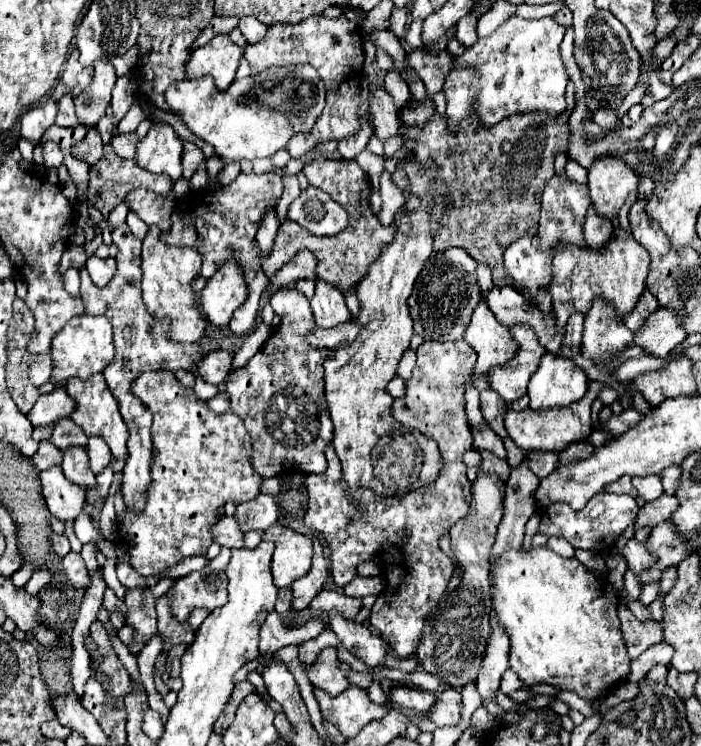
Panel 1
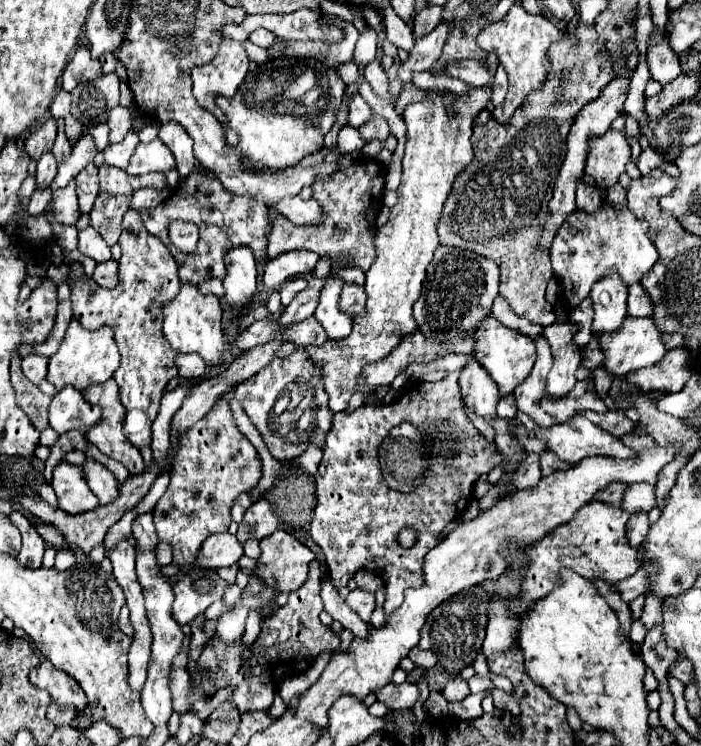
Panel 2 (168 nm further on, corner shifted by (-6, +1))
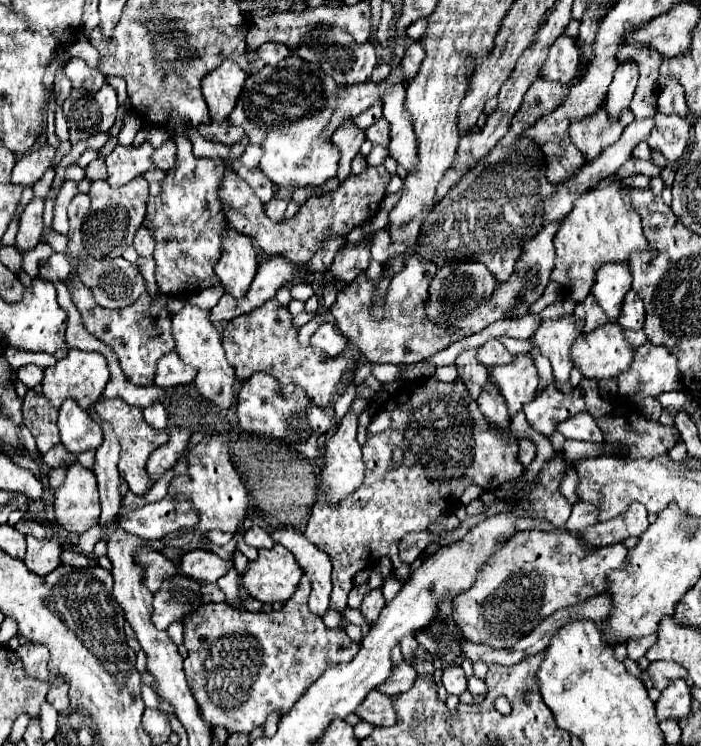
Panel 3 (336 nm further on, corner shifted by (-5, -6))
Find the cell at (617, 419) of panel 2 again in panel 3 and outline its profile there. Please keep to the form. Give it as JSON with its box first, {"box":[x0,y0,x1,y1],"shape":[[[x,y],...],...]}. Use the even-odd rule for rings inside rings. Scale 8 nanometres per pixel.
{"box":[558,413,602,443],"shape":[[[578,413],[576,417],[566,419],[564,423],[558,425],[558,431],[562,431],[562,435],[566,439],[580,439],[580,441],[590,441],[590,443],[602,443],[602,431],[598,429],[594,417],[590,417],[590,413]]]}

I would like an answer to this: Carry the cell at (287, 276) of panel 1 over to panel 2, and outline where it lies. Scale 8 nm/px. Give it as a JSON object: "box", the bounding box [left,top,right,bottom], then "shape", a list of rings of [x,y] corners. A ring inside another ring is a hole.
{"box":[263,250,319,288],"shape":[[[291,250],[279,254],[275,260],[267,260],[263,266],[263,282],[267,288],[279,288],[291,278],[307,276],[313,272],[319,254],[309,250]]]}

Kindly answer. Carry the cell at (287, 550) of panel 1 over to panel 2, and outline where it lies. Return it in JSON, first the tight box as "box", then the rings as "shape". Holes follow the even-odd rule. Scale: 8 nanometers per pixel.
{"box":[257,530,315,594],"shape":[[[277,530],[261,540],[261,552],[257,572],[265,582],[275,584],[279,592],[287,594],[305,584],[309,562],[315,558],[315,552],[295,536]]]}

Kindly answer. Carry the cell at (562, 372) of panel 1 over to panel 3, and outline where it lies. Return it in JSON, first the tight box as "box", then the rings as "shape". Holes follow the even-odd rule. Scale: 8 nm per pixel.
{"box":[532,315,582,383],"shape":[[[564,315],[558,319],[544,319],[540,327],[534,331],[532,339],[538,345],[540,353],[550,359],[554,379],[566,383],[572,371],[570,347],[576,337],[582,333],[582,321],[572,315]]]}

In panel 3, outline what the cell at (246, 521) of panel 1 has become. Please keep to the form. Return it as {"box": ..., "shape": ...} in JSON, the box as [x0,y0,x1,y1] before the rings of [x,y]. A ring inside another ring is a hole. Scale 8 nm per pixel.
{"box":[244,525,274,549],"shape":[[[252,525],[246,533],[244,533],[244,541],[250,545],[250,547],[256,547],[256,549],[270,549],[272,545],[274,545],[274,541],[272,541],[272,537],[270,537],[270,533],[264,529],[264,527],[260,527],[260,525]]]}

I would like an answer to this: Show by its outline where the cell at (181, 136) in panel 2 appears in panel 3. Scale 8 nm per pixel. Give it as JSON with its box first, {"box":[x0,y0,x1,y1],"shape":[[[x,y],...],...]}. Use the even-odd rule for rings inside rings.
{"box":[152,139,176,171],"shape":[[[168,139],[162,147],[154,149],[154,157],[152,157],[156,169],[162,169],[162,171],[168,171],[174,167],[176,163],[176,145],[172,139]]]}

